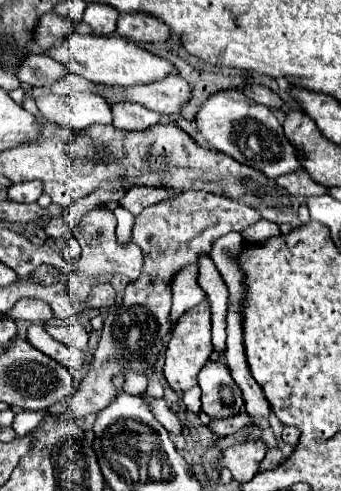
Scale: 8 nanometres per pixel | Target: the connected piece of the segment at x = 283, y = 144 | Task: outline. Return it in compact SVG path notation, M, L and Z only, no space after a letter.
M219 90L207 96L195 112L195 122L203 138L215 150L229 154L231 158L235 158L245 166L253 166L255 170L261 170L269 178L277 178L301 166L297 162L297 154L293 146L285 138L283 128L273 116L273 112L267 106L253 102L239 90Z

